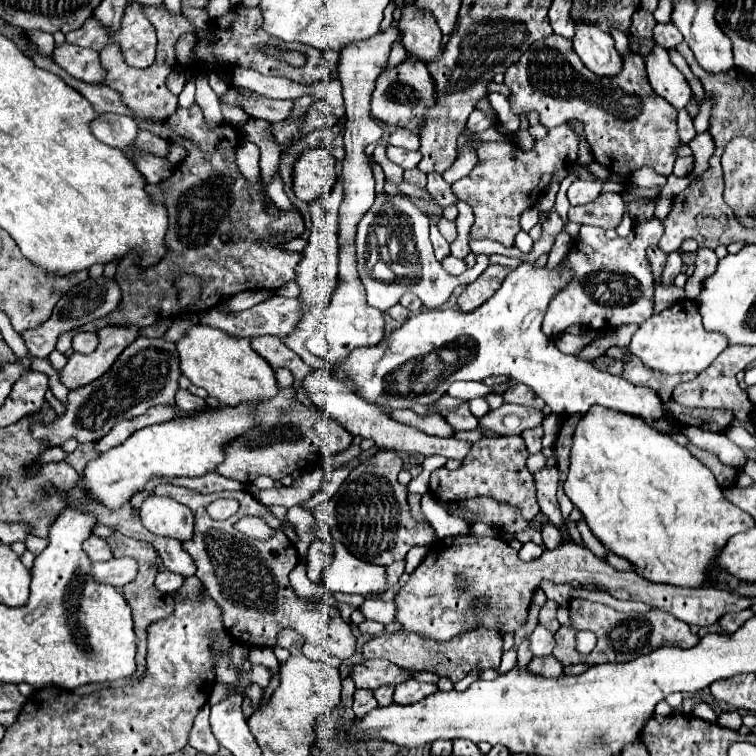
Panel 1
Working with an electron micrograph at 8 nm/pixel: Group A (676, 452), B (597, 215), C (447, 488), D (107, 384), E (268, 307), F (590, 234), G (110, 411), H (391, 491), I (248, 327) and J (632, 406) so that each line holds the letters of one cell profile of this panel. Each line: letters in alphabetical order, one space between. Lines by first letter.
A
B
C
D G
E I
F
H
J

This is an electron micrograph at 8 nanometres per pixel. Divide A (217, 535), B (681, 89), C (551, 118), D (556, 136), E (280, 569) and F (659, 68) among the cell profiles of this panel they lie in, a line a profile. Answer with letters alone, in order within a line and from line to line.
A E
B F
C
D

